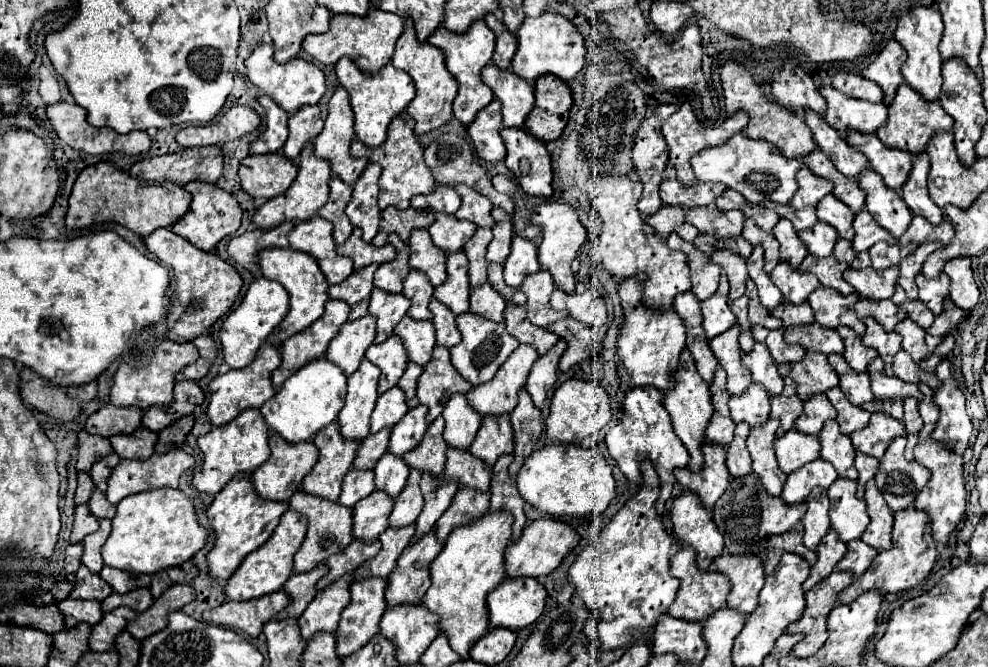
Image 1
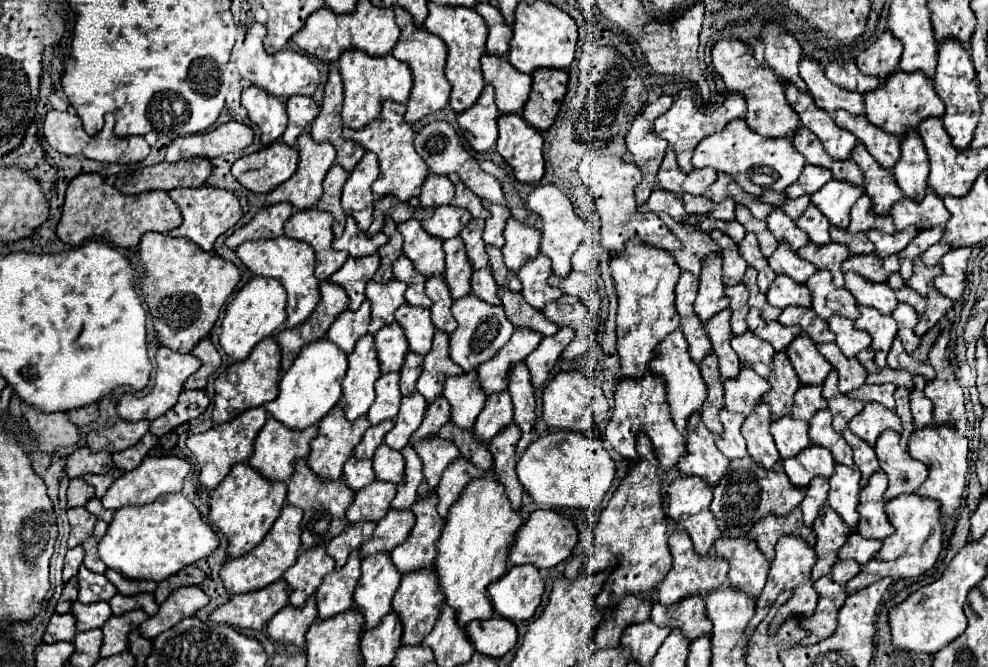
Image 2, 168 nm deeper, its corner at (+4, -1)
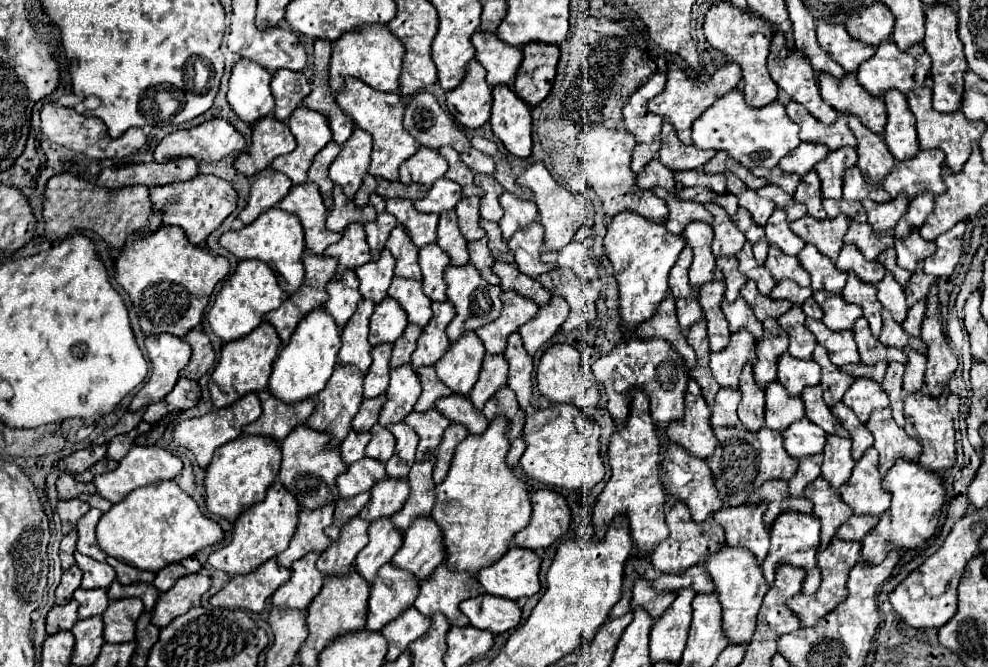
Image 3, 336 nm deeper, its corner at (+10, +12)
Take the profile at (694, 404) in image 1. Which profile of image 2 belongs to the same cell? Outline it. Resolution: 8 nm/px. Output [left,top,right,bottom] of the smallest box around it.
[649,330,707,436]

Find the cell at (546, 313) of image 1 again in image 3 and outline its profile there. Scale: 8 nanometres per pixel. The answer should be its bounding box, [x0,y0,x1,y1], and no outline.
[509,223,555,279]

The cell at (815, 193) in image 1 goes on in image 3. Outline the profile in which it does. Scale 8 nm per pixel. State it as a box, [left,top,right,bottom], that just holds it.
[781,141,829,175]

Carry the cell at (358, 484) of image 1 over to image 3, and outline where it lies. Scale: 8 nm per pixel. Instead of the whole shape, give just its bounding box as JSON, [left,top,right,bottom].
[341,431,371,465]

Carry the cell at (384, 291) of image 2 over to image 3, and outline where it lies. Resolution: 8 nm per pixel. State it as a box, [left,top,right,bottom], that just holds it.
[355,249,395,303]

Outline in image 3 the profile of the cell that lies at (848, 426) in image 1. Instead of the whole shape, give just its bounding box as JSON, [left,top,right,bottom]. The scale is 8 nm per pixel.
[813,345,855,407]

